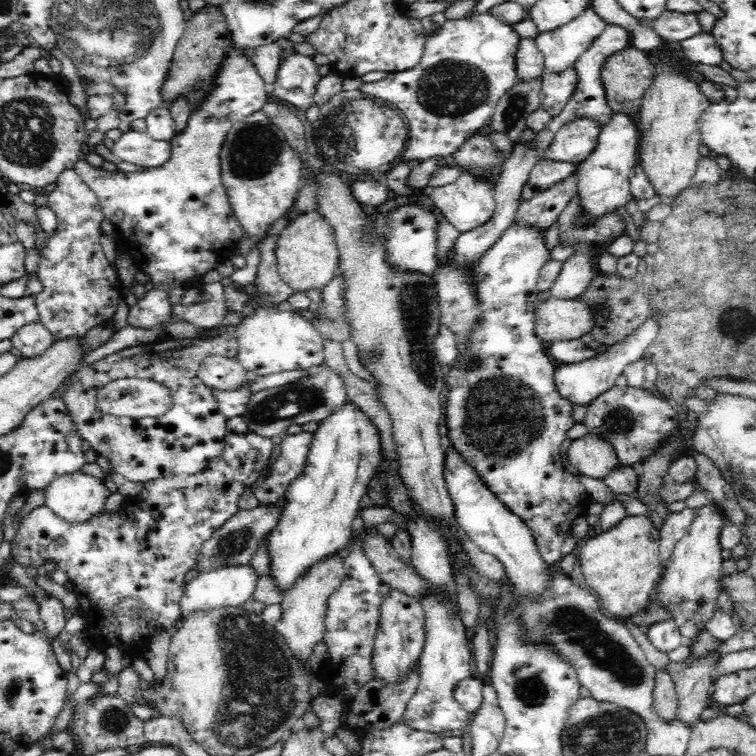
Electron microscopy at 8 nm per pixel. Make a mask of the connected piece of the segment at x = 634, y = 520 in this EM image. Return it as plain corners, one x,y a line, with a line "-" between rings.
627,516
610,530
588,535
577,548
586,584
600,597
607,616
623,620
647,604
662,576
659,553
660,531
646,516

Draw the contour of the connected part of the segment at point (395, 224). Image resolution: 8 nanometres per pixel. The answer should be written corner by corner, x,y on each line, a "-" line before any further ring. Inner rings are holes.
409,203
397,207
388,221
390,221
388,224
388,245
385,252
387,264
408,272
431,274
439,262
437,258
437,216
419,204

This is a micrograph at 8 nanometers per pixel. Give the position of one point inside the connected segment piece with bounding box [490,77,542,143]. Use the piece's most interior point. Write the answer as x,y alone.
510,116

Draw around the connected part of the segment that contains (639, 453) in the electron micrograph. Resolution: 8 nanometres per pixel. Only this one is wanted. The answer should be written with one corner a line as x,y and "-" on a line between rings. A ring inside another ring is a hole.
614,385
590,402
583,424
591,436
601,436
603,440
609,440
620,466
638,469
664,444
666,438
672,436
679,423
677,409
672,402
651,389

